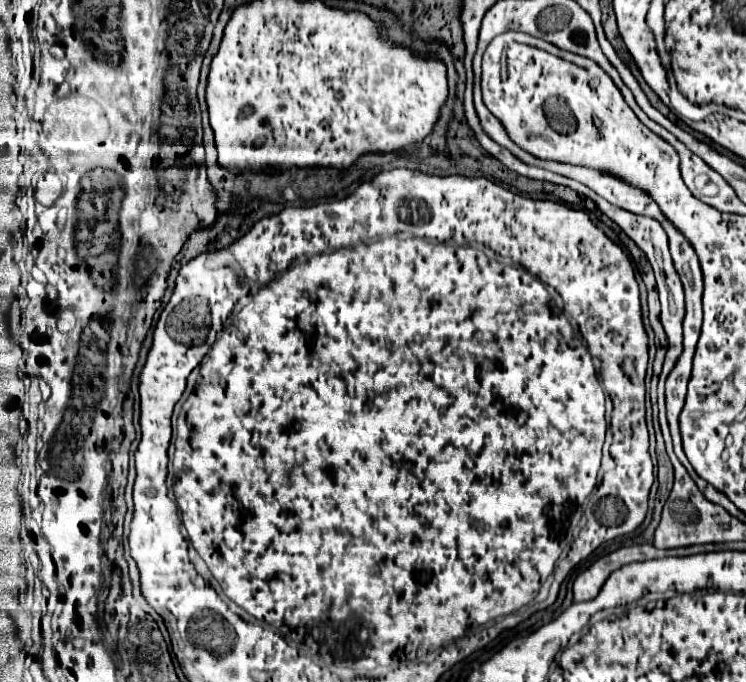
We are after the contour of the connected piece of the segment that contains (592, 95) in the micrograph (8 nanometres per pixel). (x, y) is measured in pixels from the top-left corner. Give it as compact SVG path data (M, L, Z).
M501 34L483 56L481 88L485 106L501 118L513 142L537 158L591 166L621 174L621 178L623 172L671 168L669 154L663 152L665 142L651 138L649 128L627 106L619 88L603 70L597 78L587 68L535 46L507 40L507 34Z

